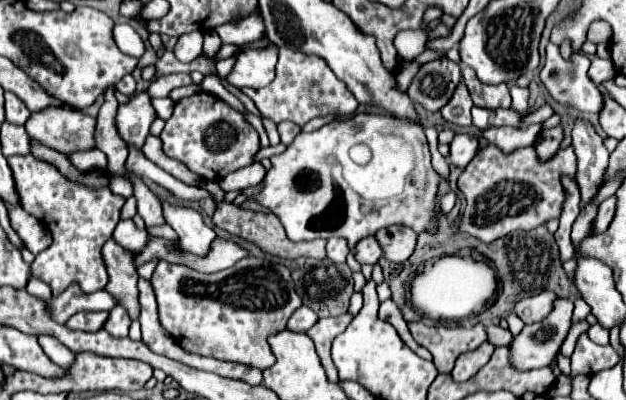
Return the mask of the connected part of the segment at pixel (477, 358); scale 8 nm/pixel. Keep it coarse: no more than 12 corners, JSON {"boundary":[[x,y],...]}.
{"boundary":[[486,340],[456,358],[452,378],[468,380],[490,360],[496,346]]}

